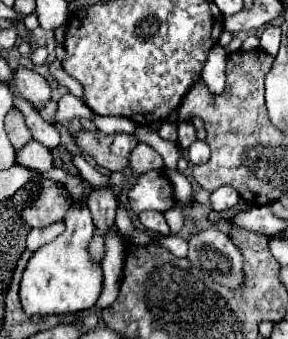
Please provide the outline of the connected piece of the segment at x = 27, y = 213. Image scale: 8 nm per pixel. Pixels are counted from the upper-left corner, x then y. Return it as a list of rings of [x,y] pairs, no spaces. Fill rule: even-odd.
[[[34,179],[42,185],[40,197],[22,211],[22,219],[30,227],[48,227],[56,221],[64,221],[66,211],[70,209],[70,195],[62,191],[56,181],[50,179]]]

